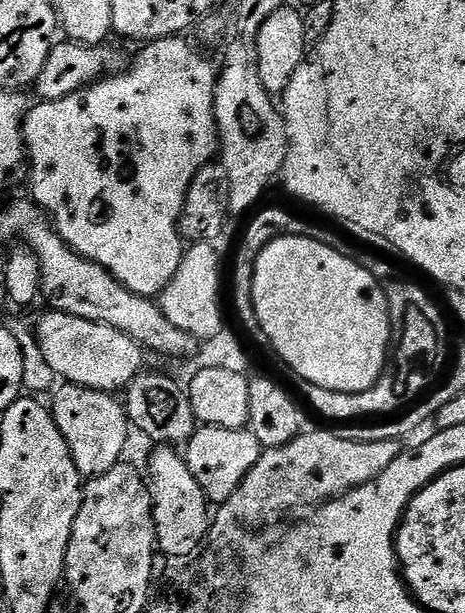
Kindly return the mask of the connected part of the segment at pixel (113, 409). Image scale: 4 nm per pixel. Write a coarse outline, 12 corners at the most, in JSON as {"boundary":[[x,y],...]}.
{"boundary":[[70,383],[51,415],[84,479],[124,460],[118,396]]}

